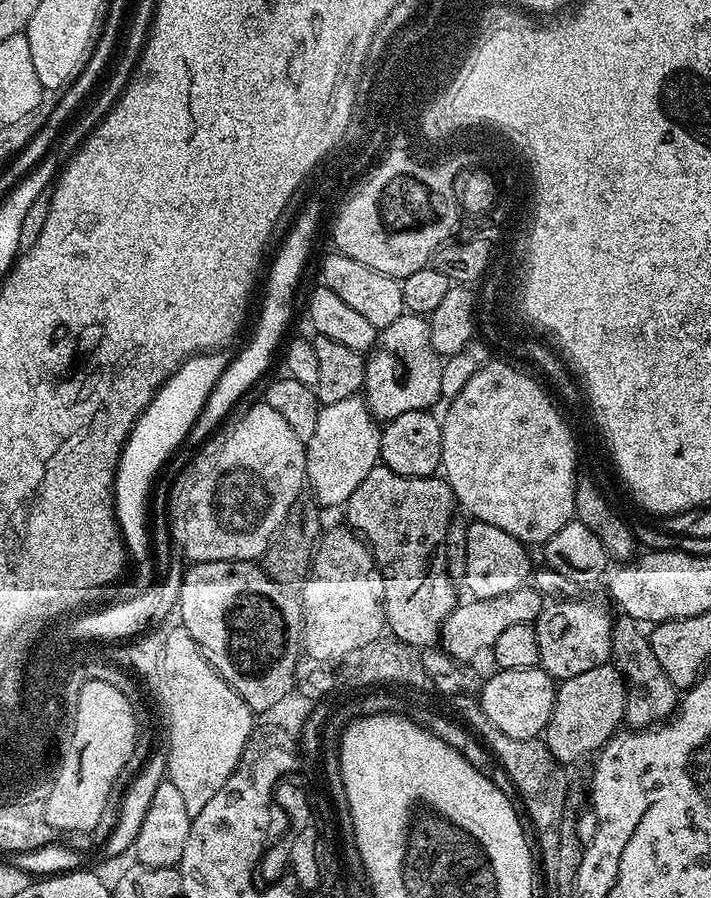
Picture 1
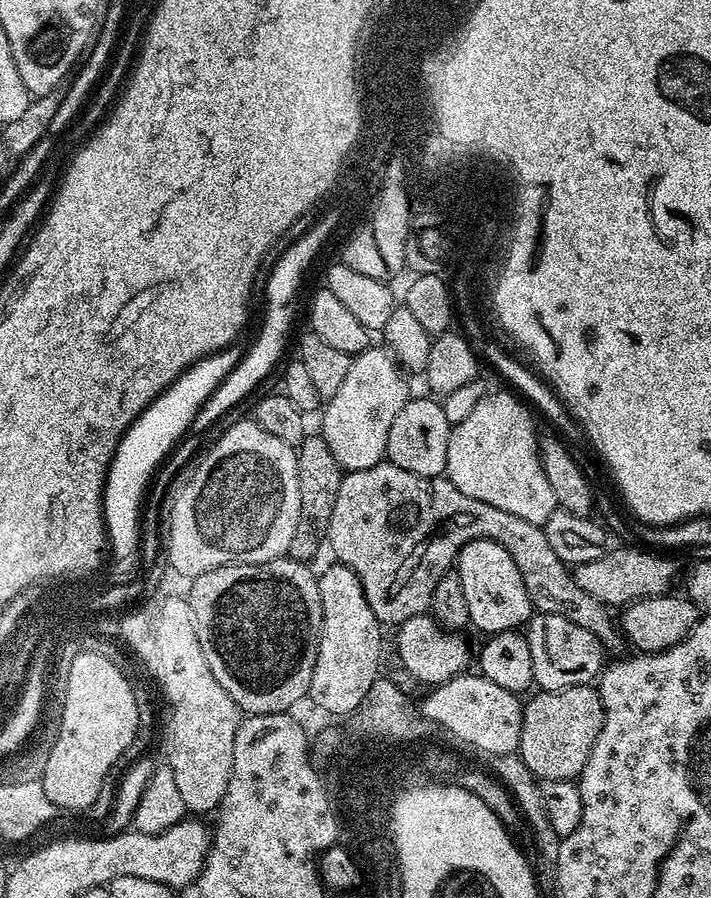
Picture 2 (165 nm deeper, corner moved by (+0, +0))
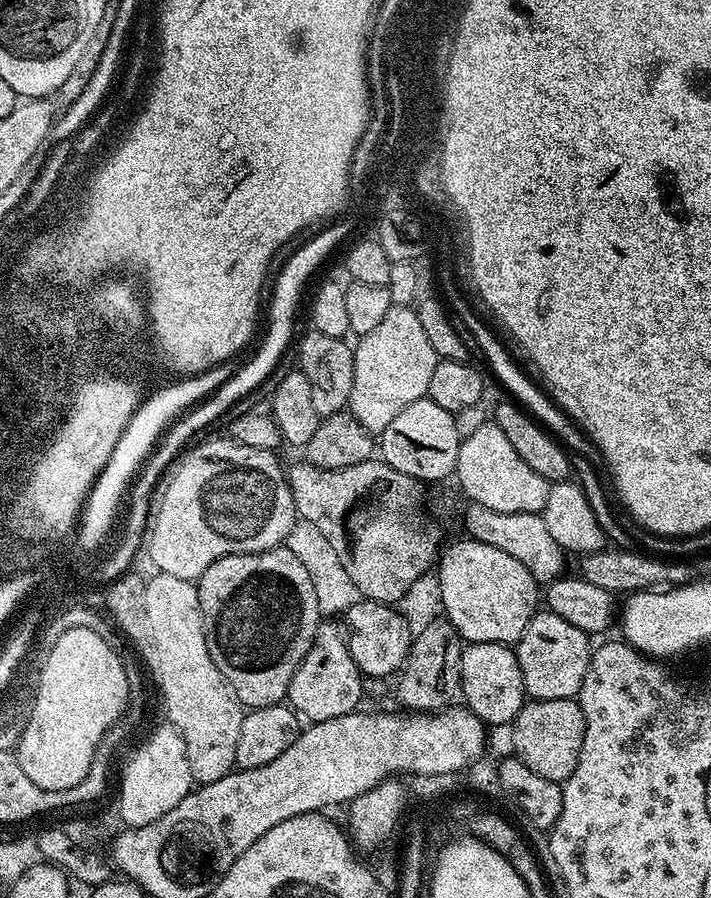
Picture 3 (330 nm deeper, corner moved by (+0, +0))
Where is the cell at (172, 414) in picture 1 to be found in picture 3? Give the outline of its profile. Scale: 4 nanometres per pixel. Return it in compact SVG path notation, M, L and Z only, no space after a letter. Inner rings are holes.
M227 363L217 364L216 367L208 369L207 372L200 372L197 376L177 379L167 387L167 391L151 396L138 407L136 418L126 426L122 438L118 438L118 446L114 446L114 454L110 454L110 462L106 462L102 474L93 482L92 489L88 491L88 499L84 501L84 509L81 511L85 514L82 537L85 548L99 553L109 543L113 535L112 523L115 520L117 523L122 501L132 481L135 480L137 472L143 468L144 461L153 455L158 441L163 437L169 425L179 420L189 408L211 396L224 383L230 372L228 367ZM116 511L118 511L117 516ZM108 535L110 535L109 540Z

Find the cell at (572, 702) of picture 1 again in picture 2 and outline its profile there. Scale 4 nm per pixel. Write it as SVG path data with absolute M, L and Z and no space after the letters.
M579 684L578 686L566 686L562 690L550 690L549 692L540 690L535 693L537 696L532 701L524 704L522 714L522 734L520 735L520 747L518 749L519 758L532 771L537 781L542 780L576 780L581 770L586 766L586 758L590 758L590 750L594 750L594 742L598 742L598 734L602 730L604 721L604 707L599 691L592 684Z

